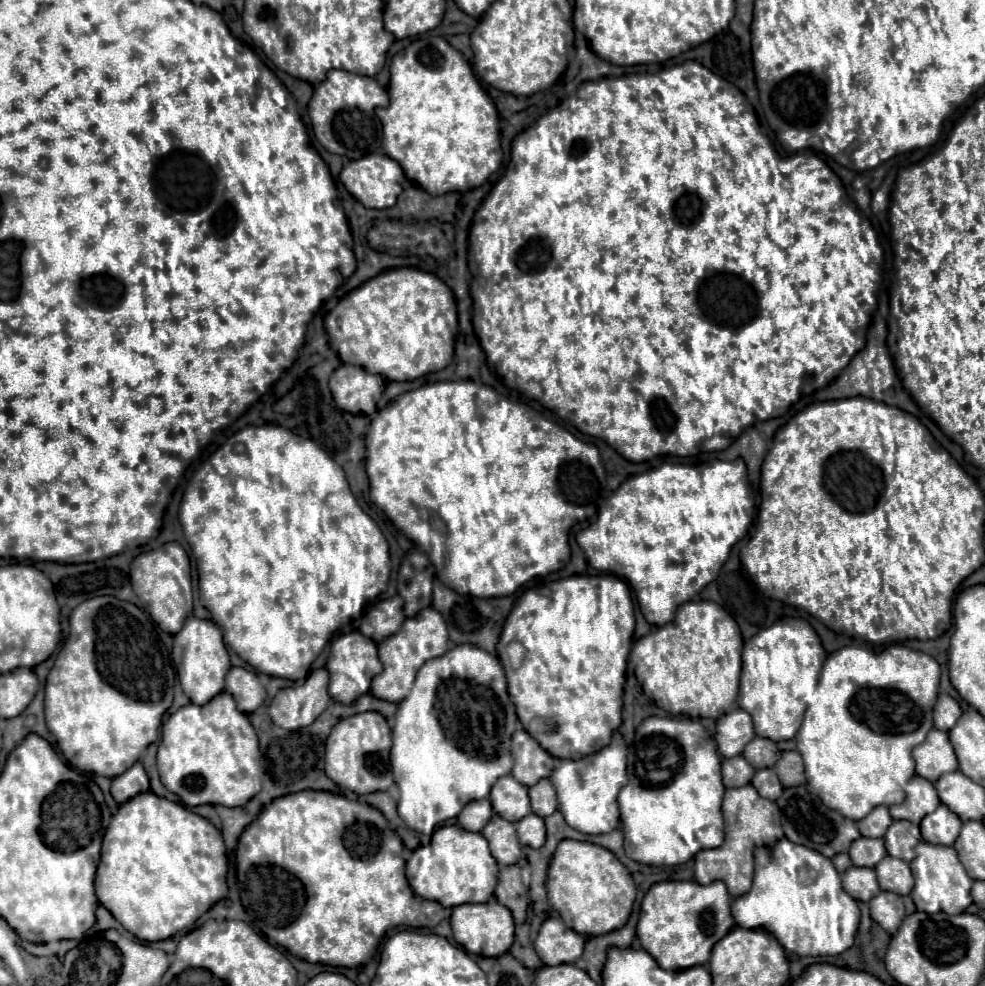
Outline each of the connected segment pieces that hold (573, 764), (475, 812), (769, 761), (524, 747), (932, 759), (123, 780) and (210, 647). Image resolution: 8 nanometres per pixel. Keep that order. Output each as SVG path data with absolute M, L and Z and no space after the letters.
M619 732L607 748L579 760L561 760L551 774L565 822L583 834L607 834L619 826L617 794L627 784L627 744Z
M487 798L483 800L473 800L469 802L461 814L457 816L459 824L469 830L469 832L481 832L481 828L489 822L489 818L493 816L493 808L491 808L491 802Z
M757 736L745 746L743 756L749 760L749 764L753 764L753 768L773 768L779 758L779 750L773 740Z
M517 730L513 734L511 756L515 760L511 774L525 786L533 786L537 780L549 778L553 770L553 756L543 750L525 730Z
M937 728L929 730L925 742L913 748L913 758L917 764L917 768L915 768L917 774L927 780L933 780L933 782L941 774L955 772L959 768L957 756L953 752L947 732L941 732Z
M141 762L133 764L133 768L123 772L121 776L113 778L111 794L113 794L115 802L121 804L121 802L125 802L125 800L129 800L141 792L149 792L149 778L147 778Z
M189 616L181 632L173 636L173 664L177 668L181 688L189 696L189 700L193 704L207 704L225 688L225 674L231 668L221 630L211 620Z

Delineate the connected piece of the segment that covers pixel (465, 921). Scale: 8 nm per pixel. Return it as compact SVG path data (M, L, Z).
M491 898L485 904L461 904L453 908L451 914L451 928L453 928L453 938L457 944L461 944L467 952L479 954L479 956L501 956L505 954L511 944L513 944L513 916L509 908L499 904L495 898Z

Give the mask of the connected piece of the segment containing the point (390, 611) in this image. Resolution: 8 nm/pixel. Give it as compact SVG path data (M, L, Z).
M393 596L387 600L379 600L367 608L367 618L363 616L359 632L363 636L369 636L373 642L381 642L385 636L395 634L403 622L403 598Z

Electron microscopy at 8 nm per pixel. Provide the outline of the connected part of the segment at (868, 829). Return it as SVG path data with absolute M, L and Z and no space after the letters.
M877 806L877 808L873 808L873 812L869 816L865 816L863 820L857 822L857 828L859 828L861 836L883 838L883 834L887 832L891 822L893 822L893 818L891 818L887 806Z

